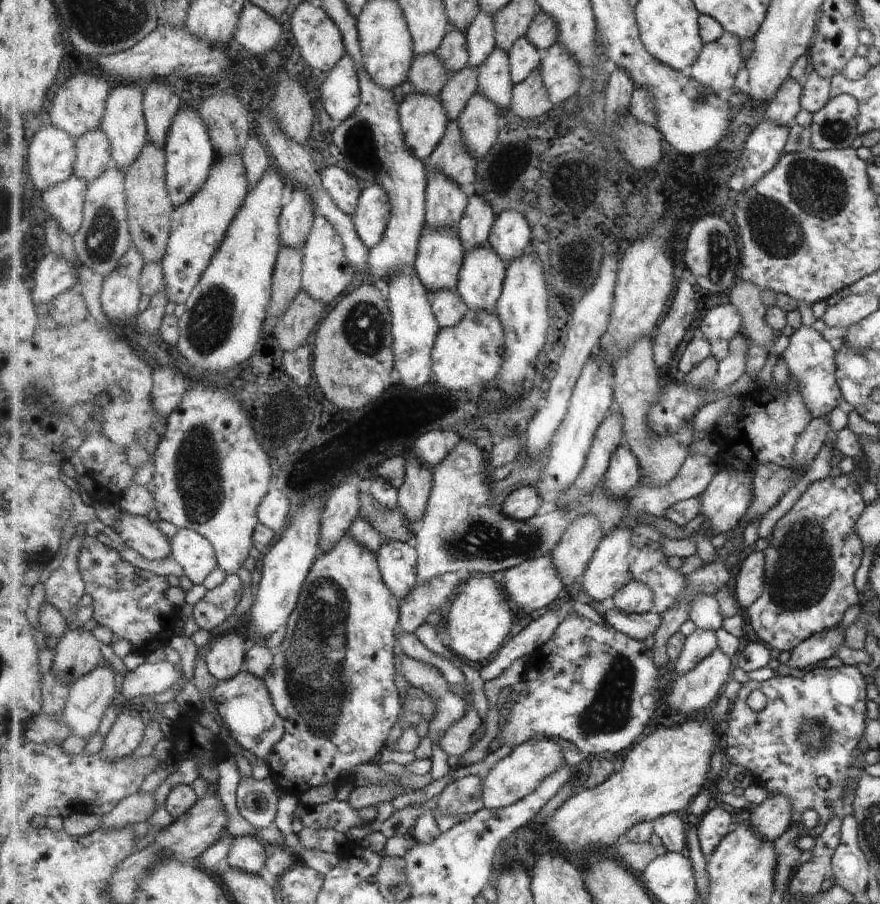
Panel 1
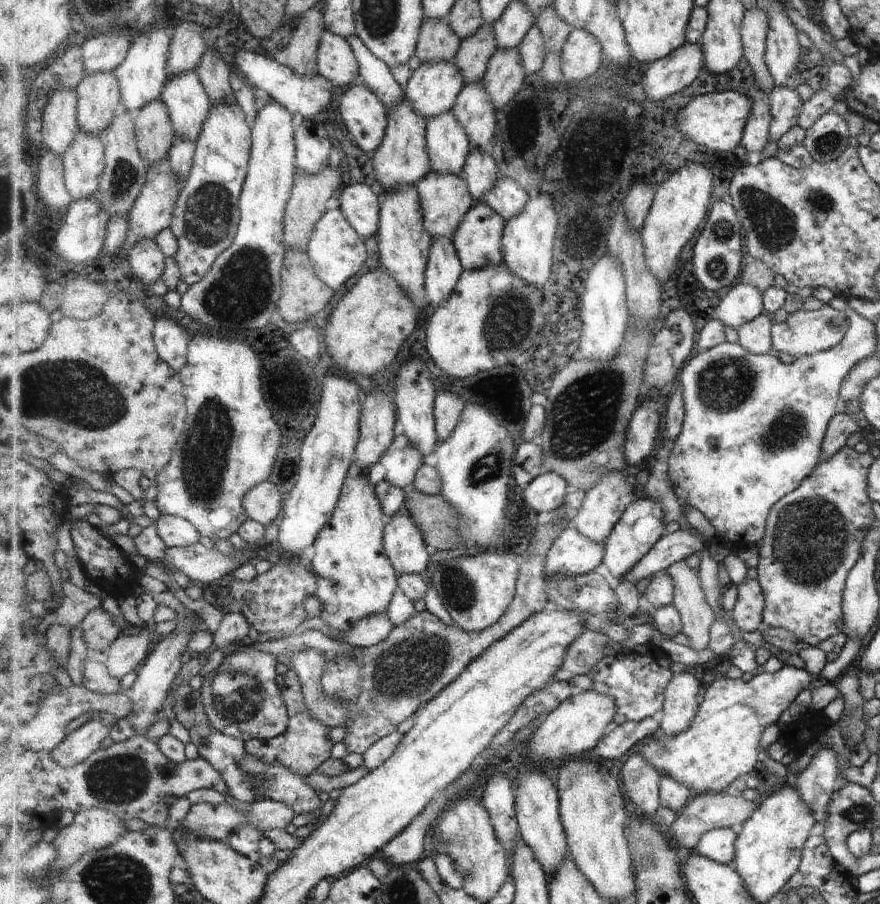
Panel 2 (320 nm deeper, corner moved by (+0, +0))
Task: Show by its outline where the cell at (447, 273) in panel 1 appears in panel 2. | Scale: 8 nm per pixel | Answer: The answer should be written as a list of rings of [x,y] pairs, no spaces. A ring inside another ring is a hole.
[[[432,172],[425,176],[425,179],[421,182],[417,182],[415,187],[419,192],[419,198],[421,198],[425,230],[428,230],[429,235],[433,238],[453,238],[457,230],[459,230],[461,222],[465,220],[465,216],[478,204],[471,196],[471,192],[467,190],[465,180],[460,176],[453,176],[453,174]]]

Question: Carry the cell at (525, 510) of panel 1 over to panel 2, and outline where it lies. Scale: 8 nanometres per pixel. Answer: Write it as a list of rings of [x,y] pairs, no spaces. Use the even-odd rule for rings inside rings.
[[[547,471],[523,488],[523,501],[536,513],[553,513],[565,504],[570,490],[569,484],[557,472]]]

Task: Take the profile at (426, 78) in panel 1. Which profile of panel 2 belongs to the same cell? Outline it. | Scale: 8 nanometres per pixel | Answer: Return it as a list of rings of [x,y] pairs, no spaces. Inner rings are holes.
[[[428,19],[424,22],[421,28],[420,41],[417,46],[416,56],[420,60],[420,64],[427,62],[453,62],[460,51],[462,40],[453,32],[453,28],[445,23],[443,19]]]

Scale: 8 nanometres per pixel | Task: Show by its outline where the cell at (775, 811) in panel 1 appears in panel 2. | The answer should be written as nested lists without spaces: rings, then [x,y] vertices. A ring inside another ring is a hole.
[[[818,750],[794,781],[803,804],[811,812],[826,808],[832,793],[838,790],[835,784],[835,756],[833,750]]]

